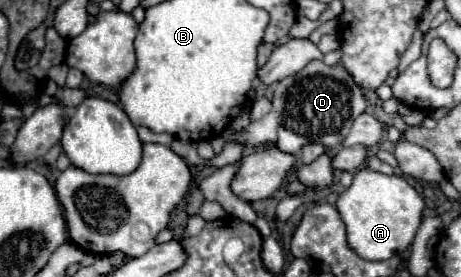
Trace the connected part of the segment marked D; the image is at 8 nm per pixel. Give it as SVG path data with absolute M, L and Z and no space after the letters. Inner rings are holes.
M313 61L313 63L305 65L299 73L289 75L277 83L275 93L273 93L273 109L263 119L253 121L251 137L255 137L255 145L273 143L273 145L277 145L289 153L297 153L301 147L305 147L309 143L321 143L325 147L337 147L349 135L353 121L365 111L365 107L367 107L367 101L363 97L361 87L355 83L353 75L341 63L329 67L323 61Z

